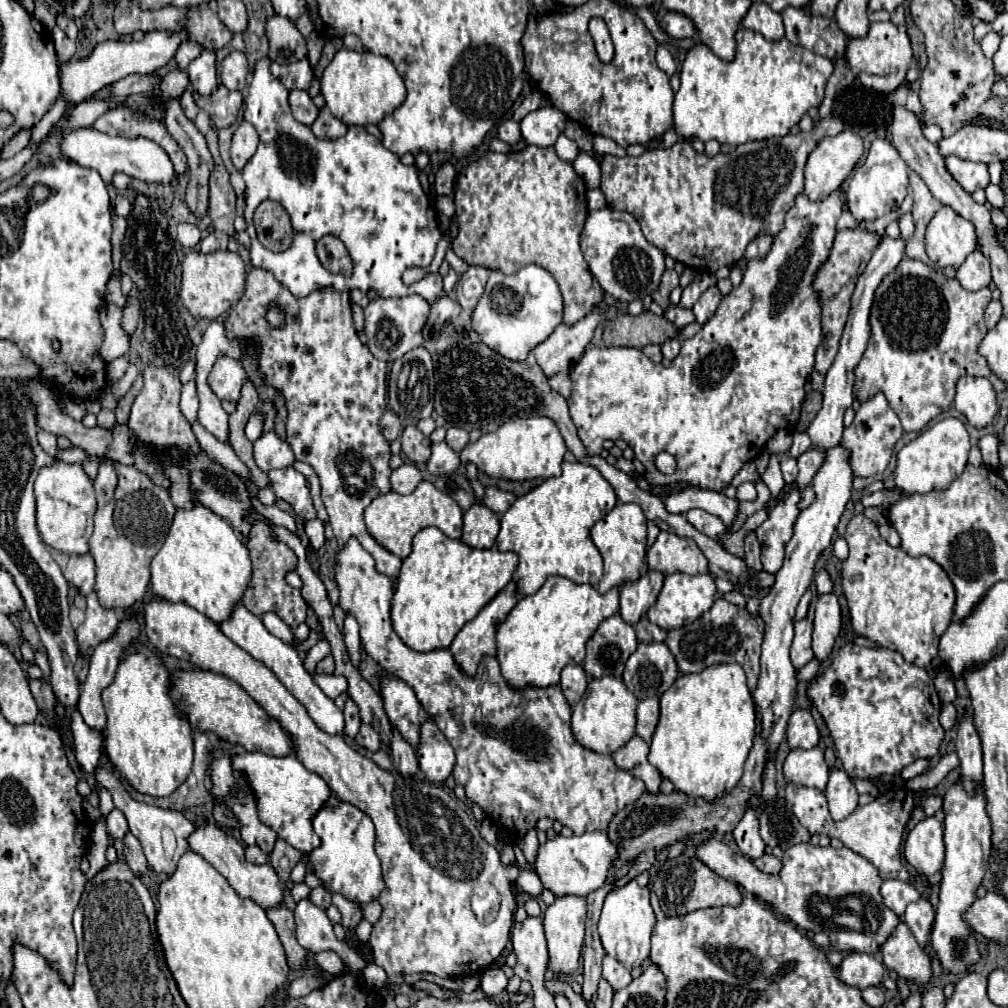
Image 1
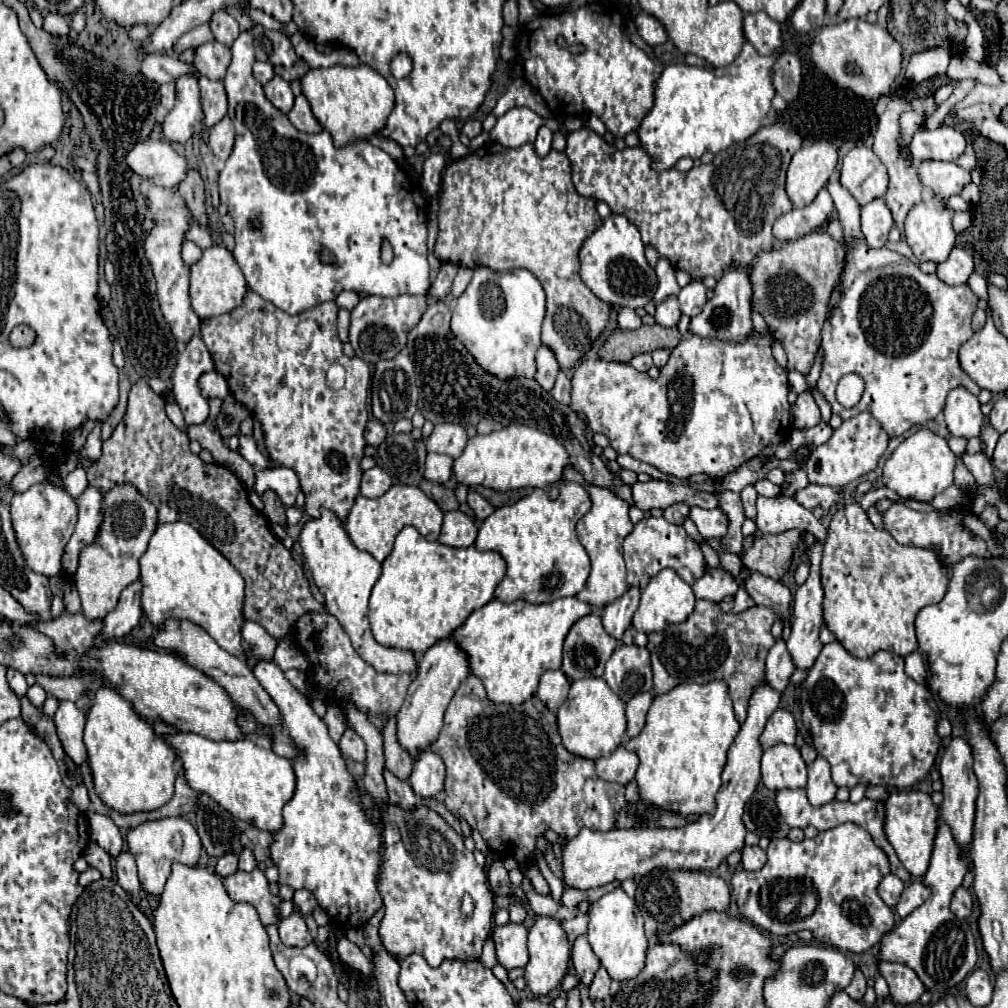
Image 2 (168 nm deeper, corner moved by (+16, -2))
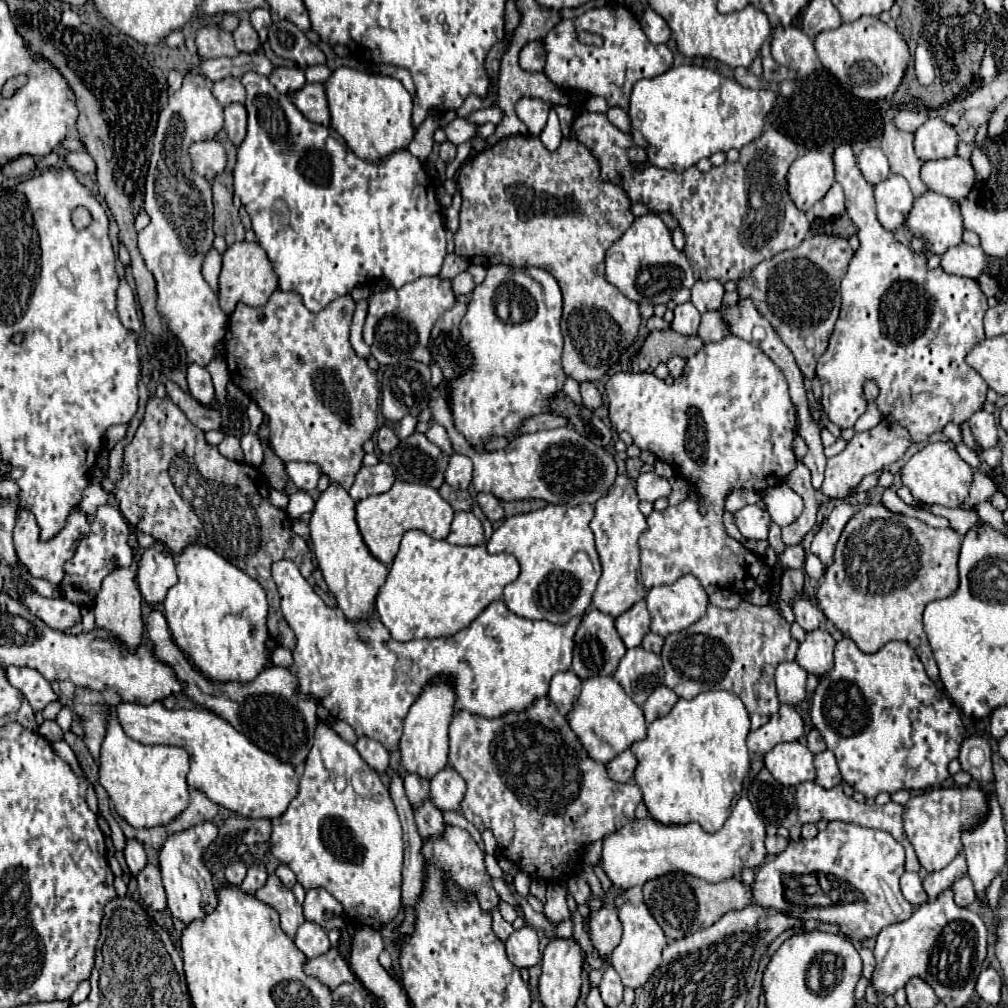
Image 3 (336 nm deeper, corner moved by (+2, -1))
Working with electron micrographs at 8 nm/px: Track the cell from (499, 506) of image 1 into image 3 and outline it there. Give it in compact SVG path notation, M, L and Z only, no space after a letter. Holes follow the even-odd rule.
M478 493L478 505L482 507L484 515L490 521L500 521L504 519L504 509L500 507L500 501L492 493Z

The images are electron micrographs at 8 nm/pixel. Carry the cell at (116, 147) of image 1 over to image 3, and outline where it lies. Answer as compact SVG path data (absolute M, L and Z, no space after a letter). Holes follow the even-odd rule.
M218 141L194 143L194 145L190 145L188 155L192 161L194 173L206 177L208 181L212 181L226 167L226 153Z

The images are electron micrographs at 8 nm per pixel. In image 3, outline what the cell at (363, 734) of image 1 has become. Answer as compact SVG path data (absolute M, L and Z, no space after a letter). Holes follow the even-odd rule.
M360 737L356 743L356 749L360 753L360 757L376 771L386 771L388 769L388 751L382 747L382 743L368 739L368 737Z

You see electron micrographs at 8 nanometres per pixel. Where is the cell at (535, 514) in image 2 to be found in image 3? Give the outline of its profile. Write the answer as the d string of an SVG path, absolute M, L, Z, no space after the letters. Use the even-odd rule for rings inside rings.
M546 505L542 509L520 513L504 519L488 541L488 553L512 553L520 563L520 575L504 589L504 603L512 613L526 619L546 619L552 623L566 623L574 615L584 615L592 603L592 593L600 579L600 559L594 547L594 535L588 523L594 517L594 505Z

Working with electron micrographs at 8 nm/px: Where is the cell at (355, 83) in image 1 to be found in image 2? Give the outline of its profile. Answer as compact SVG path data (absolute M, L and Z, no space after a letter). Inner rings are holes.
M370 66L358 68L316 68L302 78L302 94L308 98L316 120L326 132L330 132L334 146L346 146L354 140L368 140L376 136L394 108L394 90L390 84Z

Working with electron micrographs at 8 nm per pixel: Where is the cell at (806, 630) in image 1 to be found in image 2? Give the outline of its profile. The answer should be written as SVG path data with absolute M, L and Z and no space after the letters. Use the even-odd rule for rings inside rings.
M778 638L776 644L768 652L768 658L766 658L766 682L768 682L768 686L776 692L784 692L794 670L796 668L794 668L792 658L786 650L786 642L782 638Z

